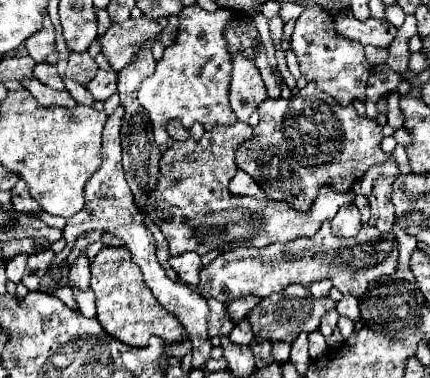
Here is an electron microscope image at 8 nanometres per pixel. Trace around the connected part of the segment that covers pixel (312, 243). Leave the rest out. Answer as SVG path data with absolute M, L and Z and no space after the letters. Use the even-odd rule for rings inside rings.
M323 221L321 229L313 237L297 237L289 243L273 243L267 247L239 247L233 251L225 251L219 259L215 259L209 267L203 267L199 271L199 285L197 291L205 299L215 297L217 301L233 301L245 295L259 295L259 297L269 297L271 293L283 291L287 285L311 285L321 279L331 279L333 287L339 289L343 295L355 295L361 297L367 289L367 281L377 281L383 275L395 273L397 267L397 257L399 257L399 243L393 233L379 233L371 225L363 225L361 233L351 239L341 239L333 235L331 231L331 221Z

